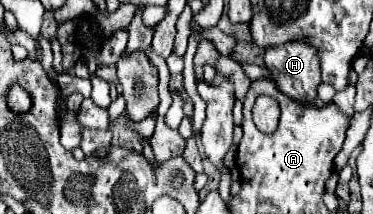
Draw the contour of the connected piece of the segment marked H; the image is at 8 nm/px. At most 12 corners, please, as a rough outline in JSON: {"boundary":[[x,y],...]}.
{"boundary":[[308,42],[266,48],[266,68],[288,98],[312,102],[318,50]]}

